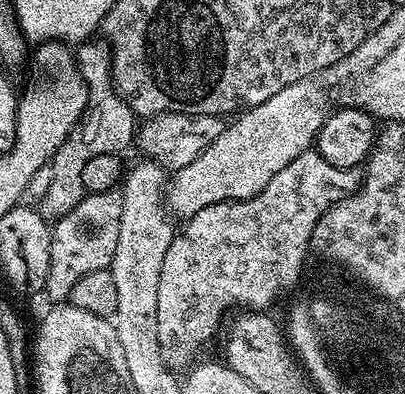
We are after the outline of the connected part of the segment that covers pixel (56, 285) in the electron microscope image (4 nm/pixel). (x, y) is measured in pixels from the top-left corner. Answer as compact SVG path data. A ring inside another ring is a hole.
M118 192L87 193L64 217L54 222L51 231L51 246L49 247L49 275L45 286L45 293L52 297L52 302L63 303L70 298L77 279L89 275L89 271L101 271L111 268L111 260L117 251L117 231L121 231L121 211L123 199Z

